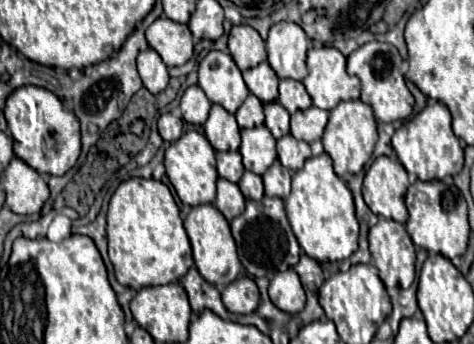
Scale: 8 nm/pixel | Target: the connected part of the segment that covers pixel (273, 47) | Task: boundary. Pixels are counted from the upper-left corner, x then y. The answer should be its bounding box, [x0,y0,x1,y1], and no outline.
[266,22,308,80]

